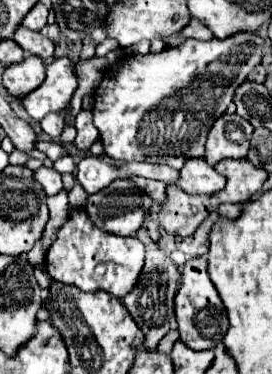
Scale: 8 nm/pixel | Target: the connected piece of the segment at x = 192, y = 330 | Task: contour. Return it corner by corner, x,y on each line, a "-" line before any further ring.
193,257
183,265
181,273
181,285
175,295
175,317
177,317
177,329
179,329
179,339
195,349
211,349
219,341
223,341
223,335
227,333
227,311
219,299
219,293
215,291
215,285
211,283
207,275
207,257

